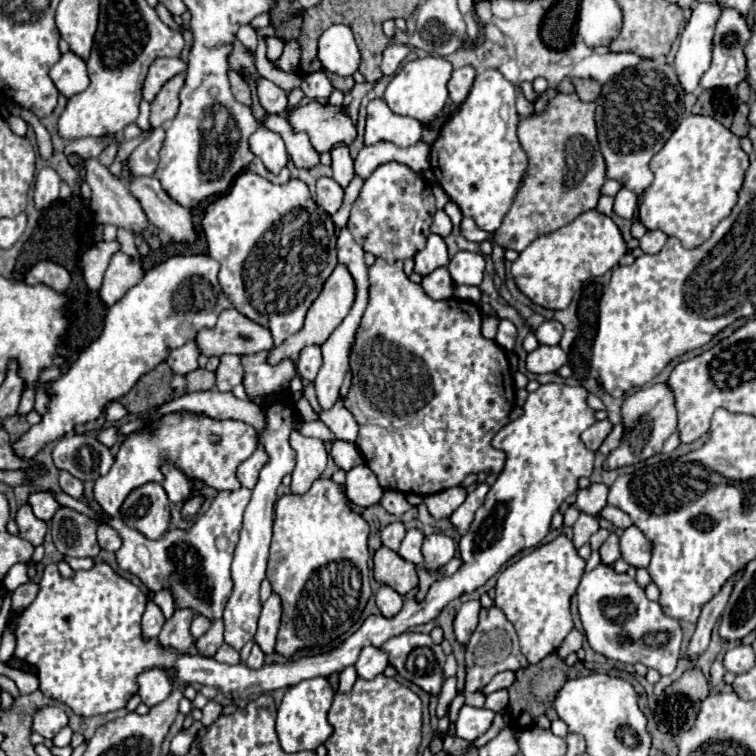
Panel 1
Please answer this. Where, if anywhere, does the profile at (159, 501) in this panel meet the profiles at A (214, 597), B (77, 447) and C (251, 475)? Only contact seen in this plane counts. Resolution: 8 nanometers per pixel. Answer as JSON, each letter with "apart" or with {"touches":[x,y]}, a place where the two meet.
{"A":{"touches":[142,533]},"B":"apart","C":"apart"}

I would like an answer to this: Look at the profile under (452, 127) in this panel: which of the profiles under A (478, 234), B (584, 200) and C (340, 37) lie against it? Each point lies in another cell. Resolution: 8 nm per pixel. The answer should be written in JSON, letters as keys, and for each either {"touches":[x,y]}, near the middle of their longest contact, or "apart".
{"A":{"touches":[476,223]},"B":{"touches":[521,144]},"C":"apart"}

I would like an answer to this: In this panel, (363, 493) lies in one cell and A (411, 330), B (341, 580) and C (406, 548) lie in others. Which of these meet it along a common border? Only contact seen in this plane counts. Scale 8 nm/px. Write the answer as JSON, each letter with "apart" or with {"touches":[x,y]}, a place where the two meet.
{"A":{"touches":[374,474]},"B":{"touches":[344,492]},"C":"apart"}

